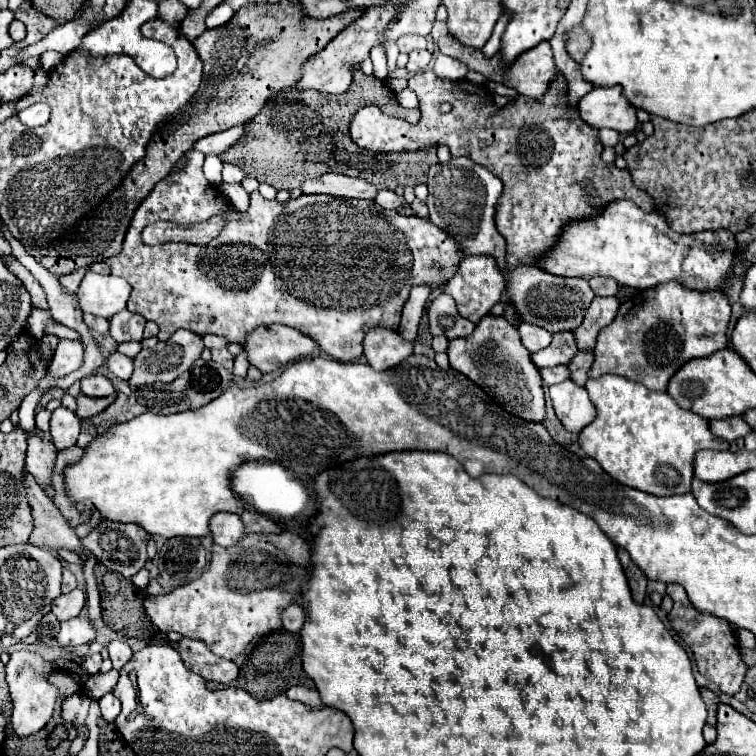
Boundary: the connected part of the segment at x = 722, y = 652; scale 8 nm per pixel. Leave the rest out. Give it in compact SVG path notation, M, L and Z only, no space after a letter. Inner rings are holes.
M667 584L667 596L673 598L673 610L669 612L669 622L671 622L671 628L681 636L681 640L685 640L685 644L691 648L693 656L695 656L695 662L697 662L697 668L699 672L715 682L721 692L733 696L741 684L743 684L743 676L747 672L747 666L743 664L741 660L741 654L739 654L739 642L737 642L737 636L731 628L731 624L727 620L721 620L721 618L715 618L711 614L701 614L697 612L685 590L679 586L679 584Z

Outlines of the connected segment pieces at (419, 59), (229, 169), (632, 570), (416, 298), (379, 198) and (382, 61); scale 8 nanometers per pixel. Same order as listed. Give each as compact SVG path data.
M415 50L415 52L409 54L407 70L413 72L413 74L421 72L421 70L425 70L429 66L429 62L431 62L431 54L427 50Z
M225 164L223 166L223 182L225 184L239 184L245 178L245 172L235 166L235 164Z
M619 548L619 560L621 560L623 570L625 570L625 574L627 574L627 580L629 580L629 588L631 588L633 600L635 600L637 604L643 604L643 600L645 600L645 586L647 586L645 574L631 562L629 554L627 554L623 548Z
M427 284L411 288L409 300L407 300L407 304L403 308L403 316L401 316L399 326L401 338L405 338L407 341L415 340L419 320L421 320L421 314L423 314L423 308L425 308L425 302L429 296L431 296L431 288Z
M379 190L375 196L375 204L379 204L385 210L395 210L405 202L403 196L397 196L393 190Z
M375 46L371 50L371 62L373 62L373 74L377 78L387 78L387 58L385 58L385 52L381 46Z

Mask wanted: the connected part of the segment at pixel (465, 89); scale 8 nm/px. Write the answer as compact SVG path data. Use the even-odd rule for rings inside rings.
M431 70L411 76L409 88L415 88L419 98L421 120L417 124L405 124L399 118L382 113L377 106L365 106L355 114L351 122L353 142L373 152L401 152L447 144L451 156L469 156L477 164L489 168L503 182L503 194L497 204L495 224L501 236L507 240L507 270L515 270L515 266L519 264L537 266L537 260L545 256L553 248L553 244L559 242L559 236L563 234L565 226L569 226L575 220L589 220L599 216L609 202L627 198L637 202L637 206L645 212L655 210L651 196L635 188L627 168L621 170L615 164L609 166L601 160L603 146L597 140L597 130L589 128L577 112L567 112L567 82L563 76L551 82L547 94L541 100L517 98L515 102L503 106L499 112L495 112L493 96L485 88L473 86L467 80L441 80L435 78ZM441 102L449 102L453 110L449 114L441 114L437 110Z

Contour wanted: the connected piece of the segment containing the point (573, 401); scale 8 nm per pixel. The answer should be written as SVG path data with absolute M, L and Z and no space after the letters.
M565 380L561 384L551 386L549 396L555 414L565 430L579 434L585 426L589 426L595 420L595 406L591 404L589 394L583 386Z

